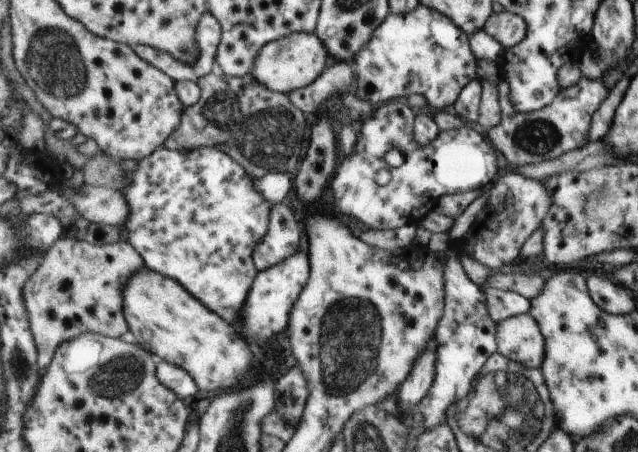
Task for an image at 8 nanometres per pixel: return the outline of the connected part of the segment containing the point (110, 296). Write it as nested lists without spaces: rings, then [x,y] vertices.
[[[63,235],[57,242],[45,251],[37,272],[24,286],[24,299],[30,321],[32,321],[33,334],[40,350],[40,366],[44,370],[52,364],[57,349],[64,342],[72,341],[83,333],[97,333],[111,338],[124,338],[130,336],[128,319],[124,313],[123,289],[126,282],[142,269],[144,258],[135,250],[135,247],[127,240],[97,245],[85,240],[74,239]]]

